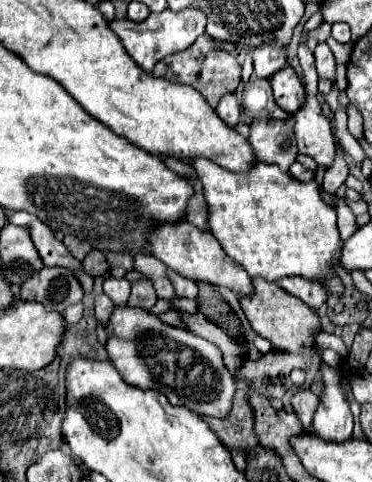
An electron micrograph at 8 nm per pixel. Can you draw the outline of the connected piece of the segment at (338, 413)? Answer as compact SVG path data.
M321 363L323 393L313 415L313 431L323 439L345 441L353 433L353 415L347 405L347 393L341 385L341 381L351 373L352 369L333 369L327 363Z

